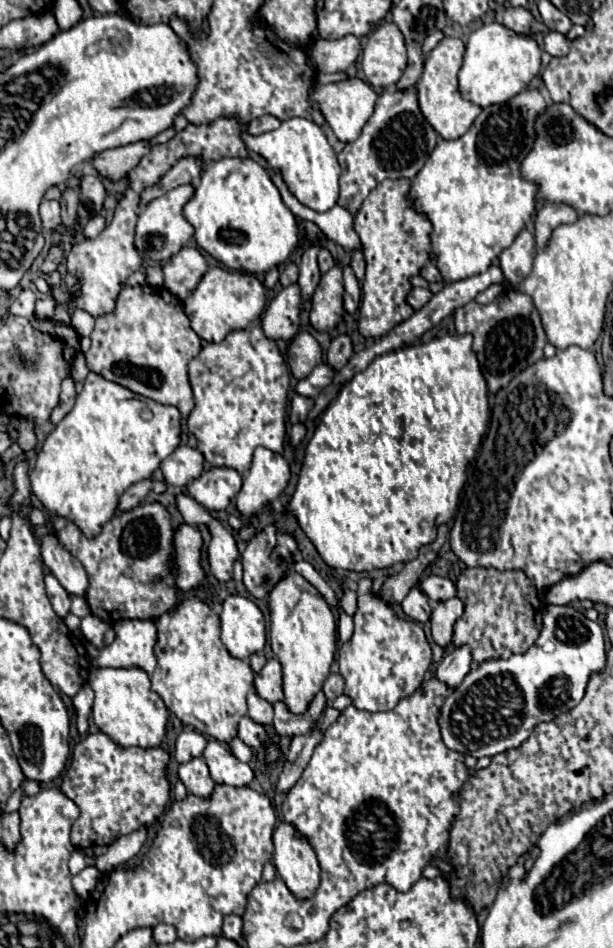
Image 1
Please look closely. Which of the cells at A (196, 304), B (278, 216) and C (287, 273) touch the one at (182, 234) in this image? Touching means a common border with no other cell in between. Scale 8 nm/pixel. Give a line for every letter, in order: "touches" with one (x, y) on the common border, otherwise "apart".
A: apart
B: touches (183, 214)
C: apart

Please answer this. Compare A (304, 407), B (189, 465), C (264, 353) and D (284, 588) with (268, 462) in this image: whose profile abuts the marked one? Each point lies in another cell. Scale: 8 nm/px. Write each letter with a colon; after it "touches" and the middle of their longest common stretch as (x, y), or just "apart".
A: apart
B: apart
C: touches (255, 450)
D: apart

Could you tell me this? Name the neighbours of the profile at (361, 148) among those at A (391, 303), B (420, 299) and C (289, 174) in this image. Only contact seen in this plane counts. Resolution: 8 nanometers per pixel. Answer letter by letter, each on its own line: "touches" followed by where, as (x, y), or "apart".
A: touches (374, 187)
B: apart
C: touches (339, 177)

